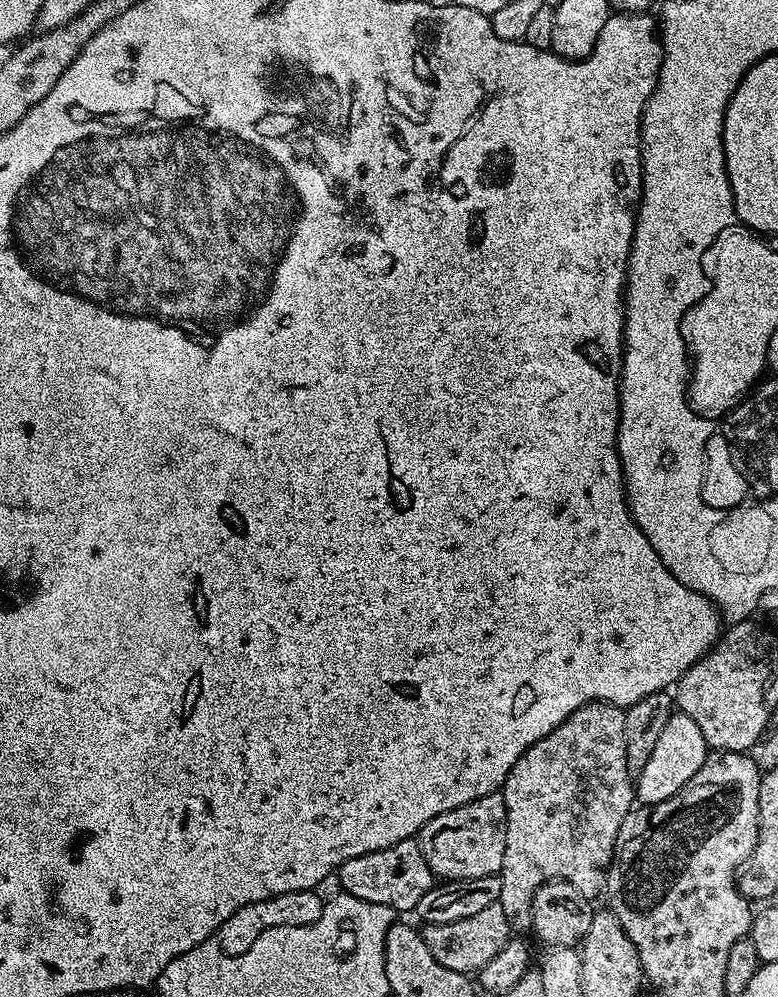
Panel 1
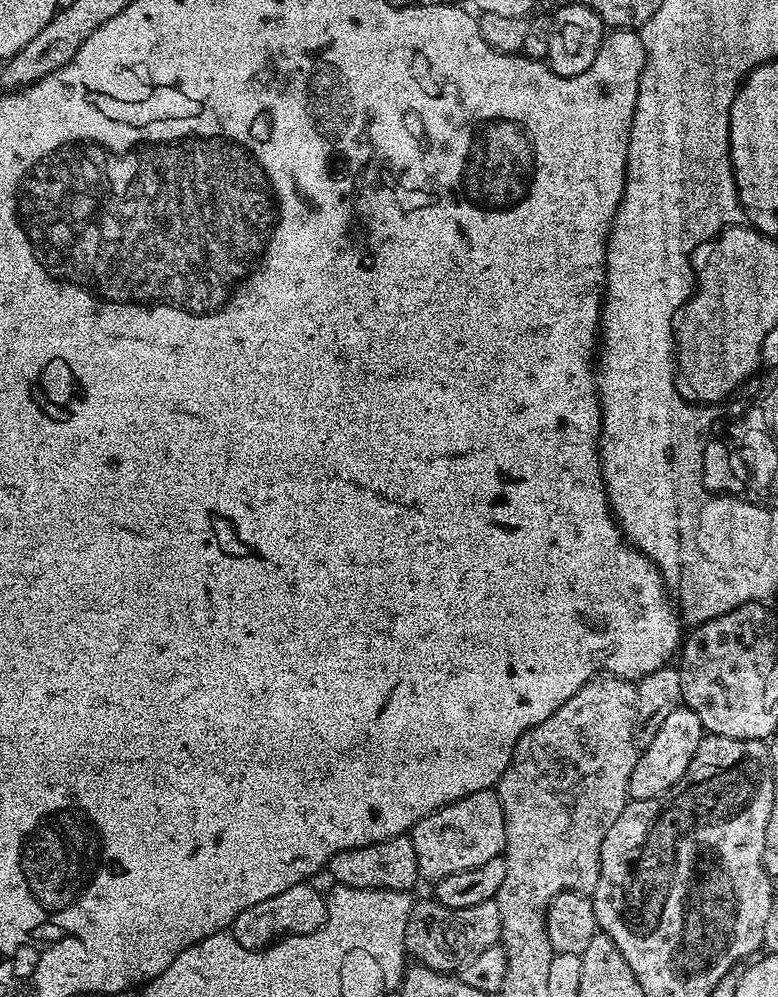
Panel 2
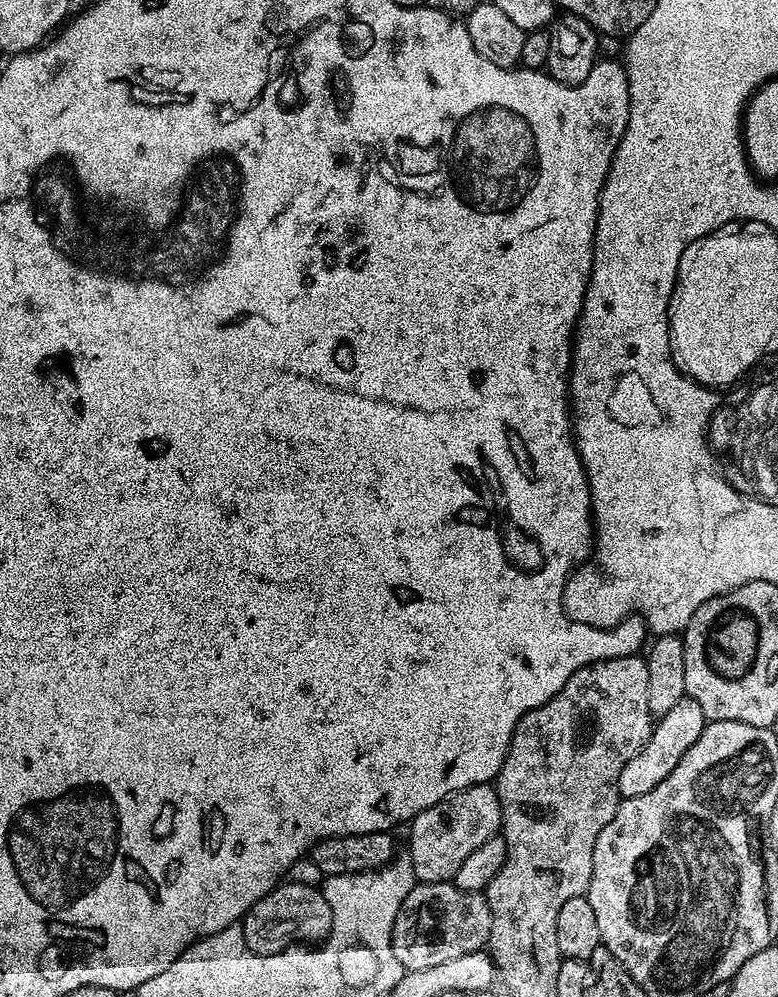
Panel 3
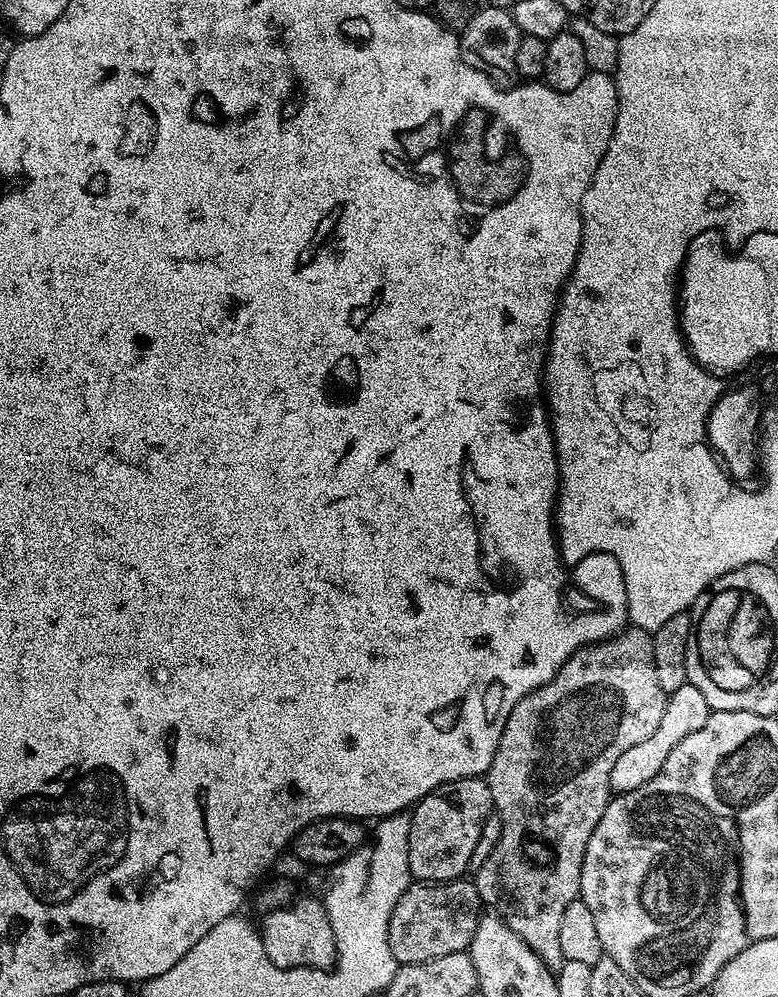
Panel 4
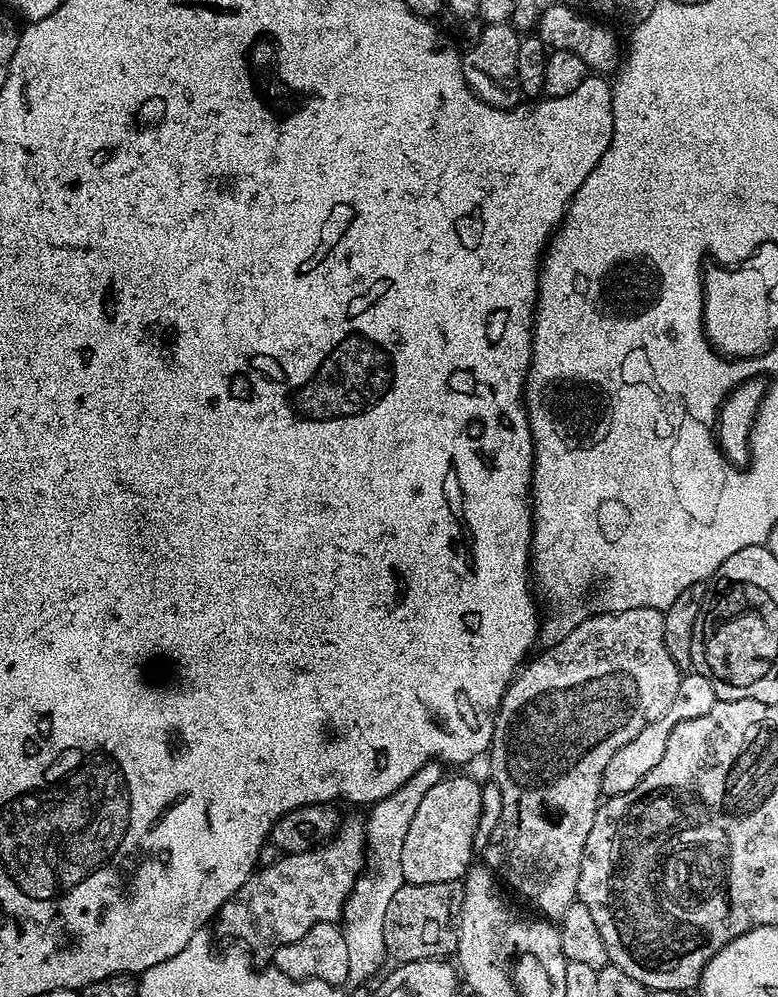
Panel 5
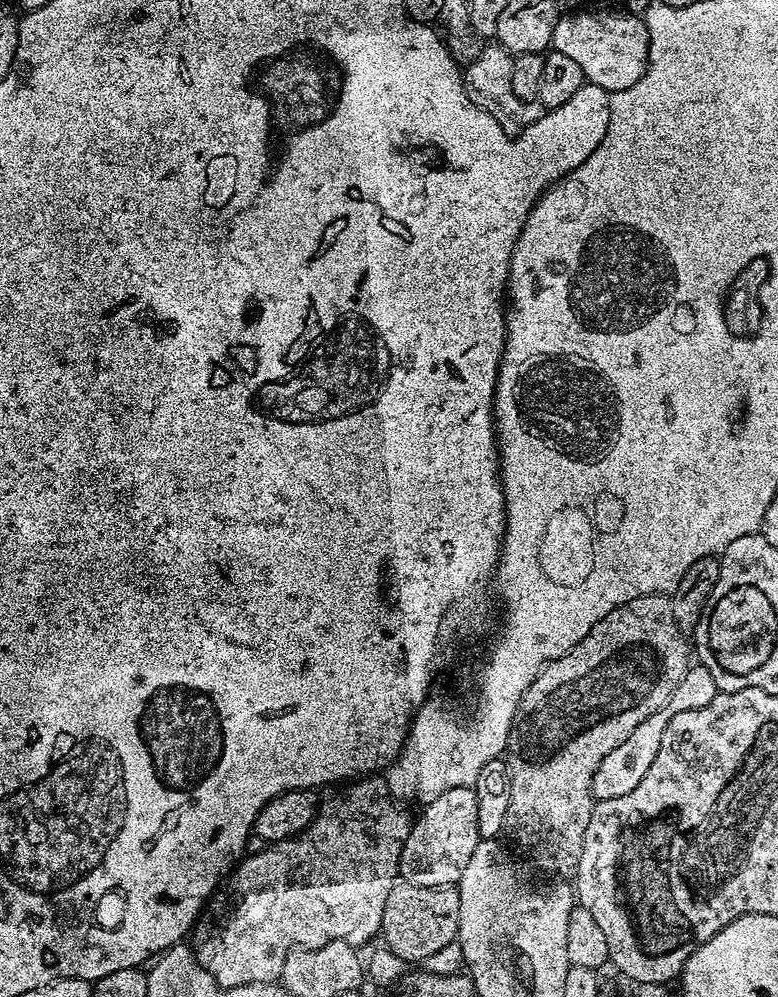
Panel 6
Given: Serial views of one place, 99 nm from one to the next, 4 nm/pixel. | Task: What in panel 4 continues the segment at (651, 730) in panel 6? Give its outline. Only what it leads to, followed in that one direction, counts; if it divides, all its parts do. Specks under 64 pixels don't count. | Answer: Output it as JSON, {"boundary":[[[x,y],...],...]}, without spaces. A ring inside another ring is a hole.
{"boundary":[[[686,683],[678,686],[678,690],[667,693],[662,722],[658,722],[658,730],[654,730],[654,734],[650,734],[646,742],[630,746],[630,750],[626,750],[626,754],[619,756],[618,762],[614,762],[614,770],[610,770],[610,786],[613,793],[629,792],[638,790],[638,786],[646,786],[646,782],[650,782],[650,778],[654,778],[654,774],[662,770],[666,758],[670,758],[670,750],[674,750],[674,746],[682,742],[682,738],[690,738],[694,730],[702,730],[702,726],[706,726],[706,718],[710,718],[712,714],[712,707],[698,691],[698,686]]]}

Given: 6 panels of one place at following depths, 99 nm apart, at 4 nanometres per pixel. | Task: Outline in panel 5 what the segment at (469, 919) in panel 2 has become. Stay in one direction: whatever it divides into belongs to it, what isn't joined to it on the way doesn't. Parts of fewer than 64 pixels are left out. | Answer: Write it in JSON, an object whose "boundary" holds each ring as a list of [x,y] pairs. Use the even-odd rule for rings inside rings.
{"boundary":[[[460,880],[441,884],[401,883],[400,888],[384,905],[384,948],[393,956],[393,961],[405,964],[419,960],[438,960],[455,953],[460,933],[460,911],[464,905],[464,885]]]}

